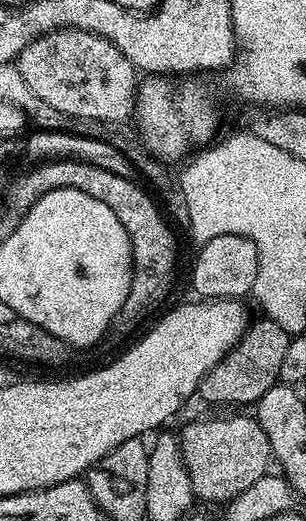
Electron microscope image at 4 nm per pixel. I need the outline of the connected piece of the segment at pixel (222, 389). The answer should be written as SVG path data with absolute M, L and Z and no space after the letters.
M267 318L253 319L244 336L202 378L198 389L199 399L208 404L248 404L256 401L280 380L282 357L286 355L289 335L278 322Z

